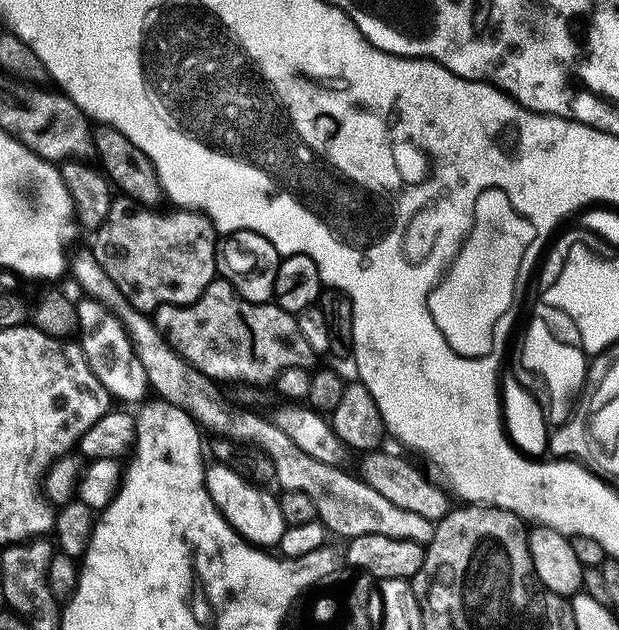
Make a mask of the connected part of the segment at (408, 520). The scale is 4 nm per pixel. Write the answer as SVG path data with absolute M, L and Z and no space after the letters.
M90 250L84 252L71 253L70 256L70 276L76 279L76 284L81 288L85 297L97 300L105 304L107 308L115 314L124 324L124 329L128 331L128 338L132 345L132 349L138 354L138 362L142 362L142 370L146 370L146 378L148 379L148 387L161 400L168 400L174 406L178 406L182 410L186 410L196 421L201 429L216 428L216 436L227 438L229 441L237 444L246 444L253 448L259 448L261 452L272 459L274 462L274 470L276 471L275 483L281 489L289 488L290 490L302 490L302 494L307 494L314 502L316 514L324 527L329 533L336 532L343 538L351 538L353 536L361 536L362 534L386 534L386 538L402 538L410 542L418 542L427 545L432 540L432 535L436 529L435 523L426 518L422 518L422 514L414 514L411 510L402 510L402 506L394 506L394 502L390 502L387 498L382 498L382 494L378 494L378 490L370 490L370 486L359 475L343 472L343 467L335 464L327 464L326 462L318 462L315 458L310 458L310 454L305 454L303 450L298 450L298 446L294 446L294 442L290 442L290 438L286 438L286 434L282 434L282 430L278 430L278 426L271 419L263 420L256 412L247 412L244 408L235 408L222 393L219 392L217 381L211 380L209 376L203 376L201 372L192 364L188 364L183 357L179 356L171 346L166 342L166 338L159 330L156 329L153 317L151 315L139 312L133 304L122 294L122 290L118 290L118 286L114 286L114 282L110 278L110 274L106 274L106 270L102 270L102 266L98 266L98 258L94 258L94 254Z

